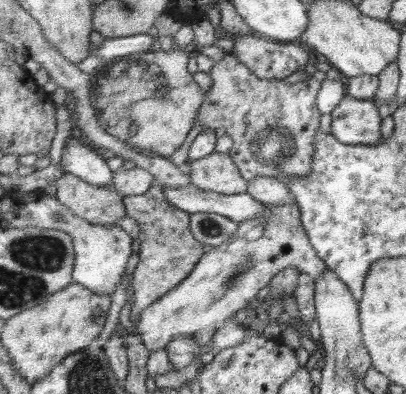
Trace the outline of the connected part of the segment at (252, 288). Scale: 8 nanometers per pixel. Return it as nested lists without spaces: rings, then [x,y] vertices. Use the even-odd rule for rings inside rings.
[[[270,204],[261,214],[249,217],[237,223],[237,232],[233,233],[221,245],[217,245],[197,263],[196,269],[179,286],[170,290],[165,297],[157,300],[141,313],[137,330],[150,352],[165,349],[175,336],[193,337],[200,330],[220,328],[223,318],[229,318],[233,312],[247,306],[259,288],[270,284],[274,274],[286,266],[294,266],[309,278],[317,278],[326,268],[325,263],[316,255],[316,250],[309,244],[307,235],[299,222],[299,209],[295,205]]]

